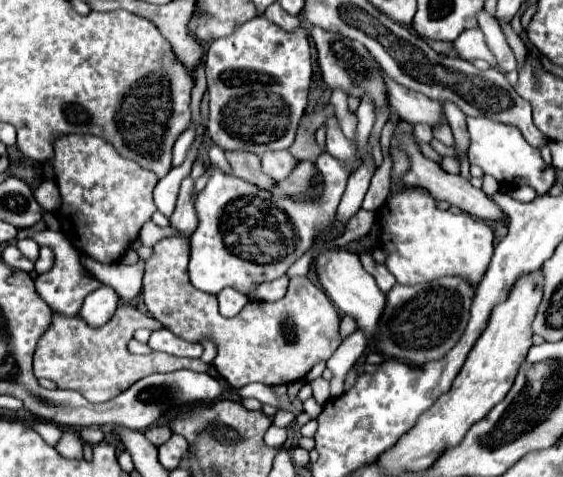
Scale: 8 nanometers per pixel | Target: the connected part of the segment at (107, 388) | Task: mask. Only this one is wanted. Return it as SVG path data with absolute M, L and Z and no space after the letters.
M120 304L116 314L102 328L90 328L80 316L64 318L54 314L52 324L46 334L40 338L36 354L34 354L34 376L48 378L56 382L62 390L76 390L90 402L106 402L118 396L118 392L130 388L140 378L154 372L172 372L180 368L206 372L208 364L192 358L176 358L162 352L154 352L150 356L136 356L128 352L128 342L132 334L140 328L158 330L162 324L146 314L142 314L132 304Z

